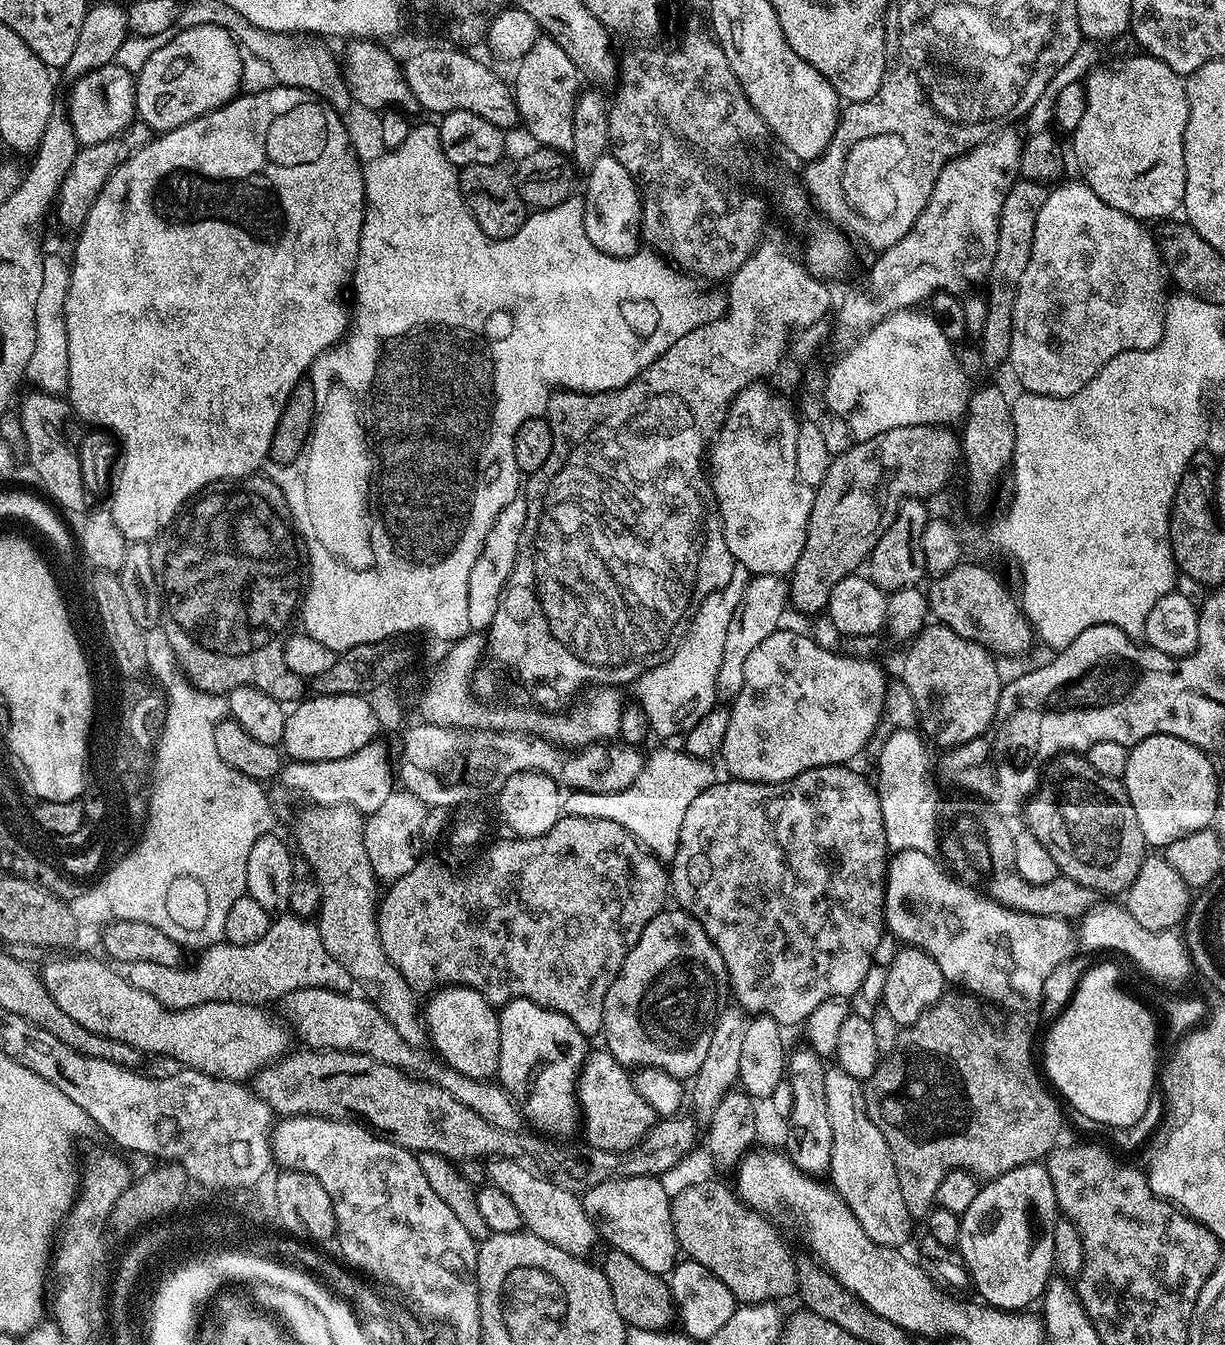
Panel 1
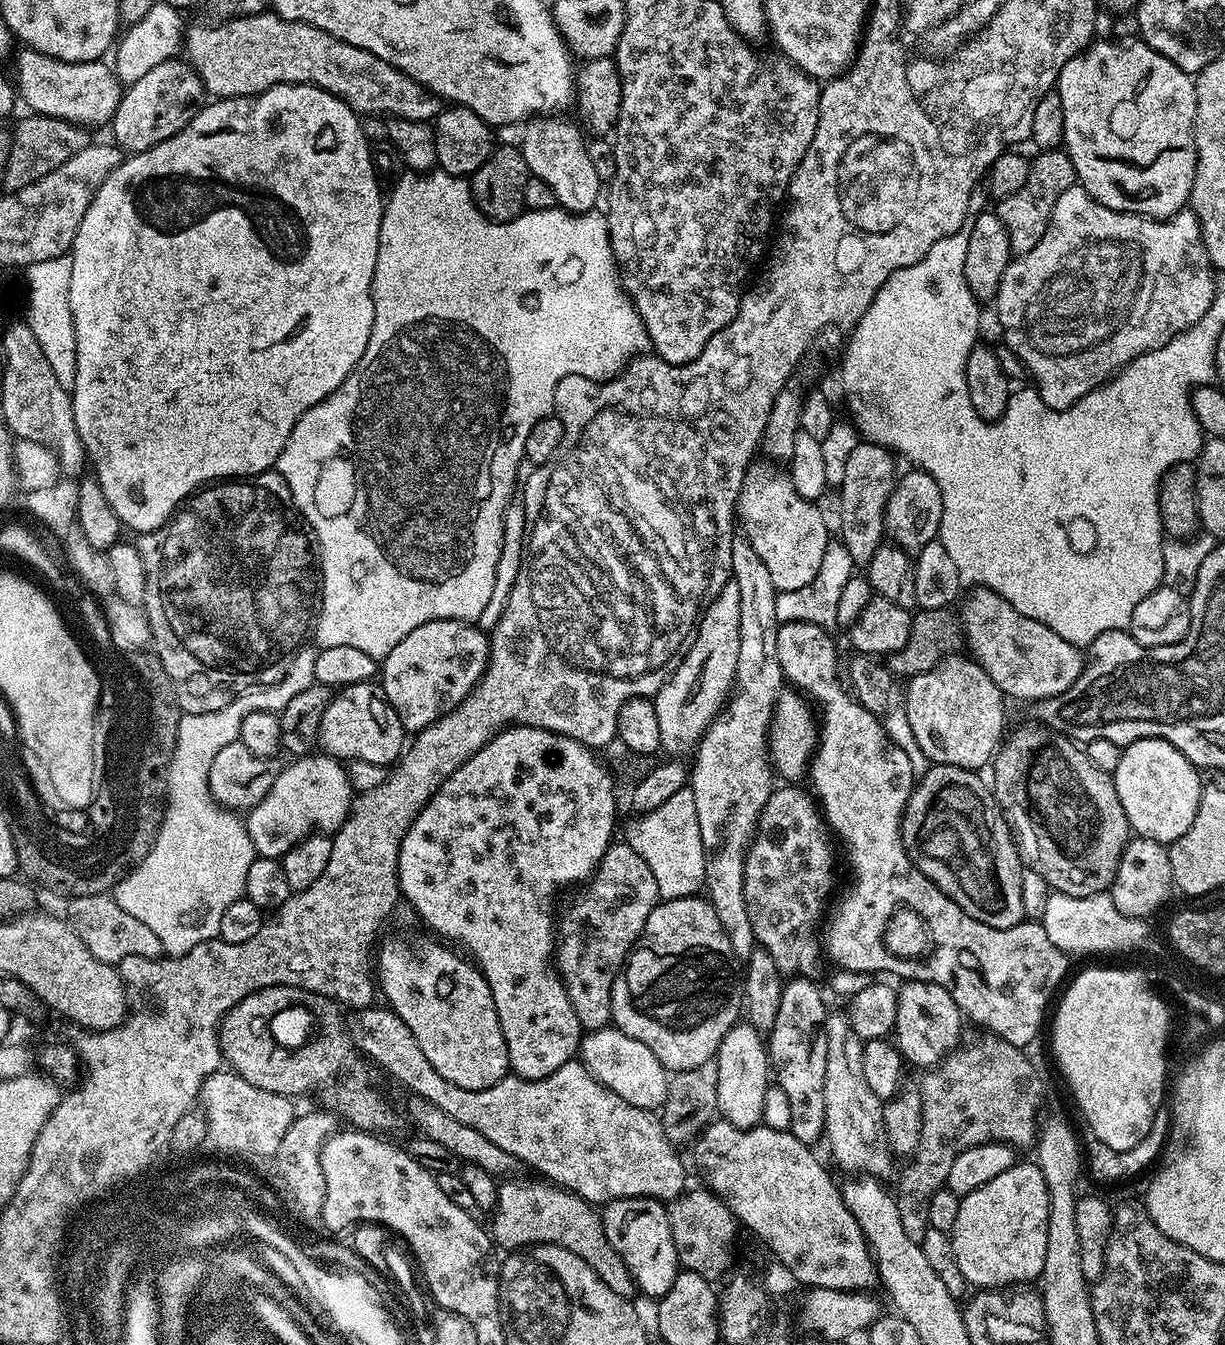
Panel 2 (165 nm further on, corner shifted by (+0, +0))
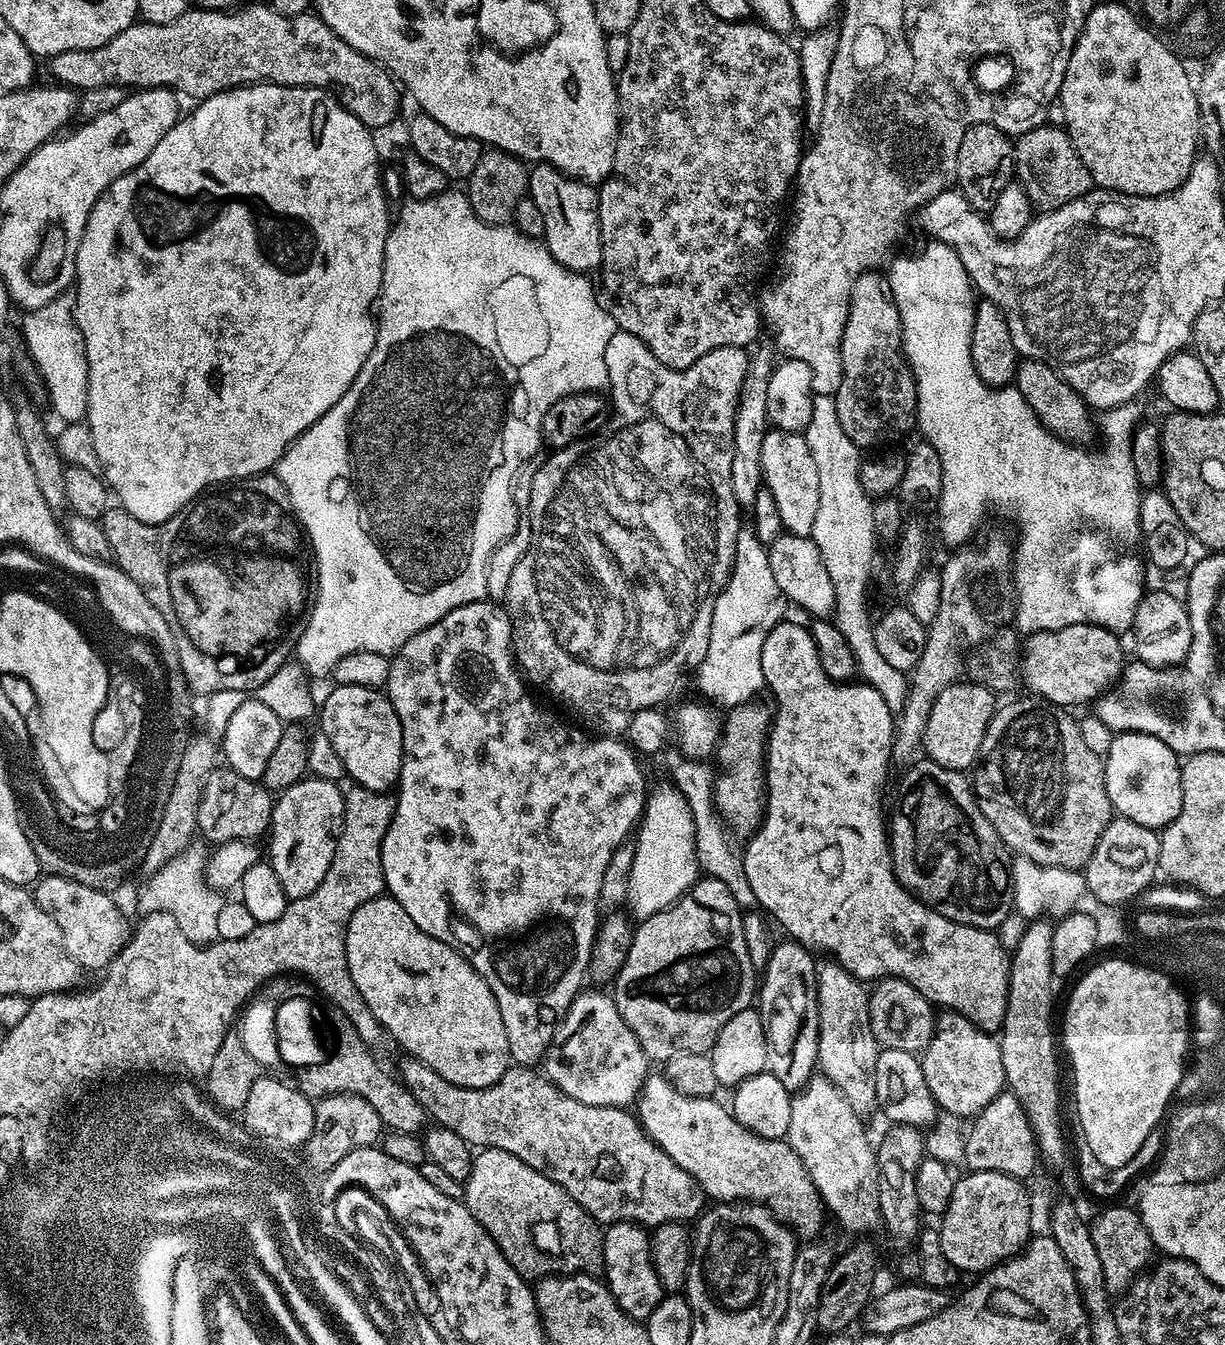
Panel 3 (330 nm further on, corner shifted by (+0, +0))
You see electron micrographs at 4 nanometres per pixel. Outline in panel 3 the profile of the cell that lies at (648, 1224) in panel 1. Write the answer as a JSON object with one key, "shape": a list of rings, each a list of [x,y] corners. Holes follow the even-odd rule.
{"shape":[[[618,1222],[607,1225],[604,1234],[604,1271],[610,1294],[618,1302],[618,1306],[631,1320],[647,1321],[650,1314],[654,1314],[654,1306],[663,1300],[666,1293],[658,1274],[652,1265],[652,1241],[649,1229],[643,1224]]]}

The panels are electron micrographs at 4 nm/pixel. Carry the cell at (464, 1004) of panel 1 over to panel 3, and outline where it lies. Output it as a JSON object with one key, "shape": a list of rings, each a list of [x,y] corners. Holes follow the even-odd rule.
{"shape":[[[385,894],[370,902],[362,902],[362,906],[358,906],[358,910],[354,910],[344,935],[344,949],[346,950],[346,962],[350,966],[350,978],[354,978],[354,986],[358,986],[370,1014],[374,1014],[374,1018],[378,1018],[381,1029],[387,1035],[389,1032],[408,1051],[405,1053],[411,1059],[426,1062],[426,1066],[430,1066],[430,1070],[442,1074],[442,1078],[446,1078],[446,1082],[463,1088],[485,1088],[498,1082],[502,1078],[502,1074],[506,1074],[506,1070],[512,1064],[512,1056],[508,1052],[506,1026],[502,1026],[502,1010],[498,1010],[498,1002],[494,998],[490,986],[486,986],[486,982],[478,974],[478,970],[474,970],[474,966],[470,966],[470,962],[457,948],[452,948],[446,942],[438,942],[438,938],[423,932],[414,922],[414,918],[410,918],[410,914],[406,914],[406,910],[402,910],[402,906],[394,897]]]}

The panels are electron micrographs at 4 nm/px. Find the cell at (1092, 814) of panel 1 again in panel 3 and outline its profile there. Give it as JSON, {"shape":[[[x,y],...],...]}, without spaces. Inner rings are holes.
{"shape":[[[1039,698],[1028,699],[1032,700],[1012,700],[1009,704],[1001,703],[996,711],[993,712],[992,720],[988,724],[986,734],[982,738],[978,763],[975,765],[974,771],[970,776],[972,791],[976,794],[976,801],[982,810],[982,814],[986,814],[986,818],[994,826],[994,830],[996,831],[995,839],[997,841],[1001,840],[1006,847],[1013,848],[1013,853],[1016,856],[1024,856],[1036,864],[1050,866],[1051,868],[1080,870],[1087,865],[1088,860],[1094,854],[1094,846],[1098,846],[1098,838],[1102,838],[1102,830],[1106,830],[1106,826],[1114,818],[1114,809],[1110,798],[1106,794],[1104,760],[1098,754],[1094,754],[1082,742],[1082,734],[1080,733],[1077,717],[1072,717],[1068,713],[1071,711],[1065,710],[1059,704],[1051,704],[1049,700]]]}

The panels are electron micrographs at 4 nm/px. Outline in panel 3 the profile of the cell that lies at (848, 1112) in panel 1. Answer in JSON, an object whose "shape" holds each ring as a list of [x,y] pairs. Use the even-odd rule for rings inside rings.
{"shape":[[[821,963],[816,974],[818,1002],[818,1068],[850,1102],[854,1114],[868,1118],[876,1107],[876,1054],[878,1041],[870,1026],[869,989],[841,964]]]}

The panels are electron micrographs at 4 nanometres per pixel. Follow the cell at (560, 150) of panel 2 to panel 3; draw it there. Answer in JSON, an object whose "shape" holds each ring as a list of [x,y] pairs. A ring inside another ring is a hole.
{"shape":[[[540,162],[529,171],[526,196],[542,213],[542,222],[546,225],[542,239],[552,257],[572,272],[595,273],[602,258],[599,191],[589,181],[578,180],[559,172],[553,164]]]}

